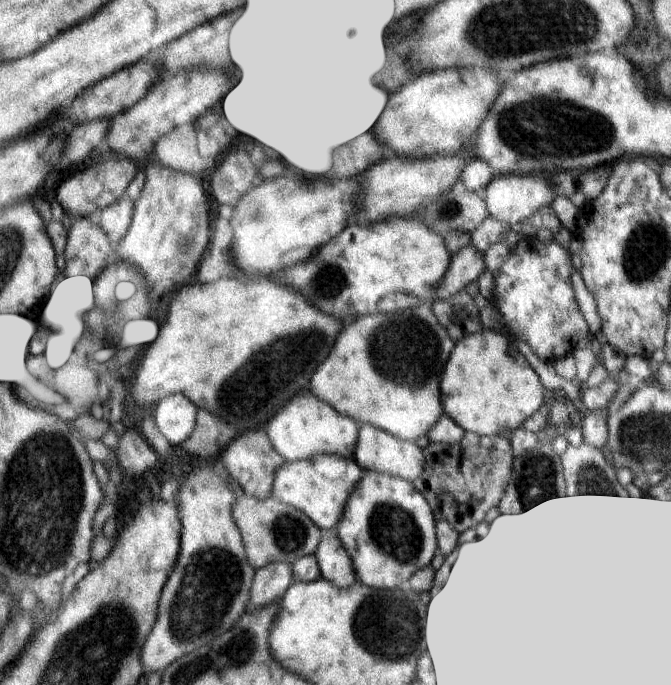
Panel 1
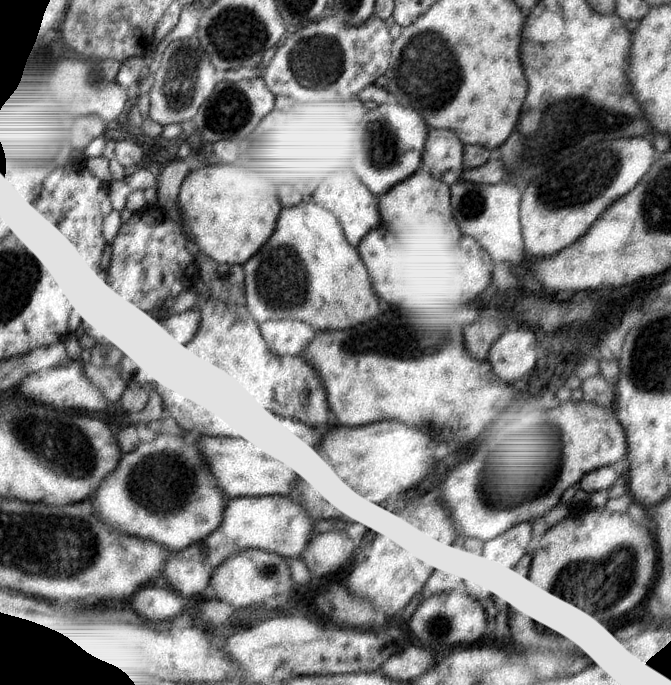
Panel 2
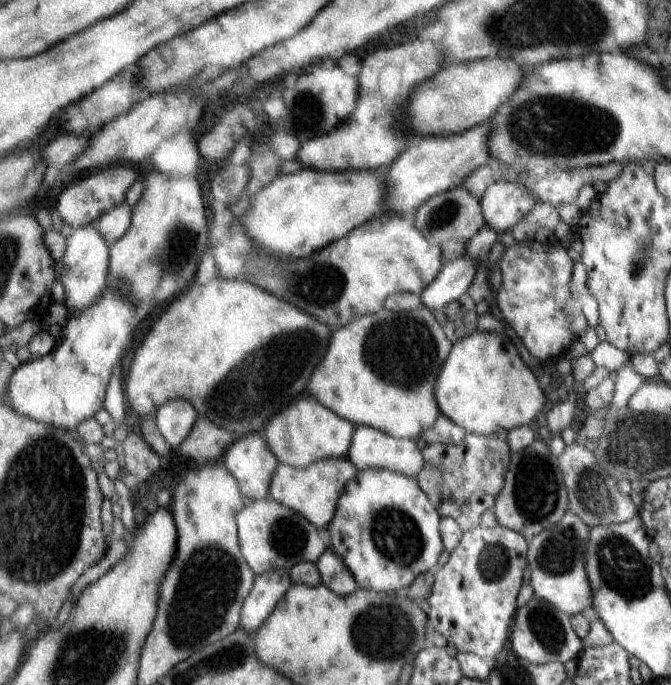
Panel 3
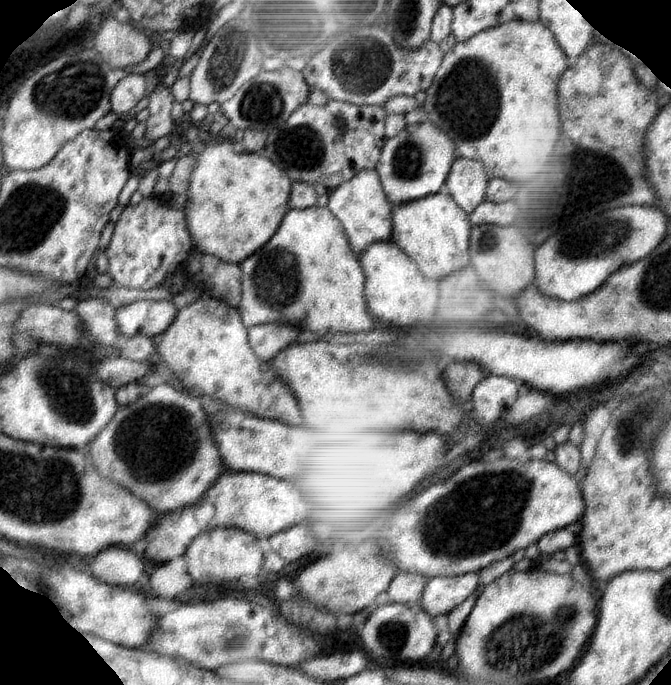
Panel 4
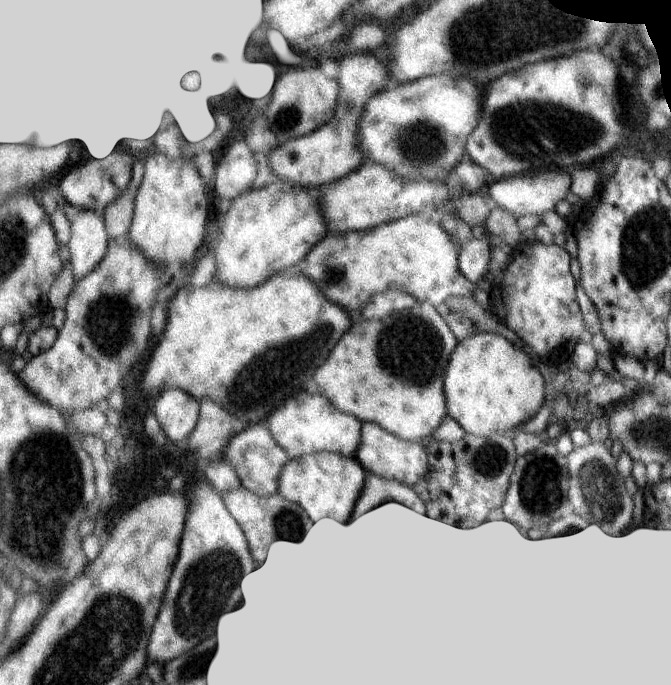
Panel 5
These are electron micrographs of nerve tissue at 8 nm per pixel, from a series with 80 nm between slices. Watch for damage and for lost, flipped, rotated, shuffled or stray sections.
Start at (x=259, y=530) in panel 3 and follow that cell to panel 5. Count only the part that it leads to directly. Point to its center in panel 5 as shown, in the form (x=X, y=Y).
(x=274, y=526)

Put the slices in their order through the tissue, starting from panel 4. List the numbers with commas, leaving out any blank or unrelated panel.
4, 2, 5, 1, 3

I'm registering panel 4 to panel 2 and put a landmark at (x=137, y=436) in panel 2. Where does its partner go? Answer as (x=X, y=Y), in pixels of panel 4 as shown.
(x=136, y=388)

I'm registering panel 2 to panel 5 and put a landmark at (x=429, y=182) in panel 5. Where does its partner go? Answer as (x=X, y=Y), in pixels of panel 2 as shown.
(x=165, y=448)

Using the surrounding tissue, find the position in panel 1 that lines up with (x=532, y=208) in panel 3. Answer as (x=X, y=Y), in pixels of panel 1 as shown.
(x=532, y=208)

